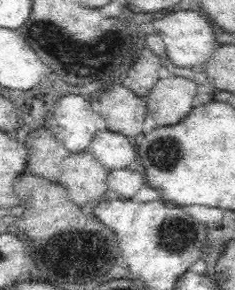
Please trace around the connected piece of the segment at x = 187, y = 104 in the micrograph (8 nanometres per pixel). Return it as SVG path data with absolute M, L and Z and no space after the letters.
M171 74L165 78L159 78L153 85L151 93L143 97L148 107L147 115L154 119L157 126L176 124L193 109L193 99L197 93L196 83L186 77Z

